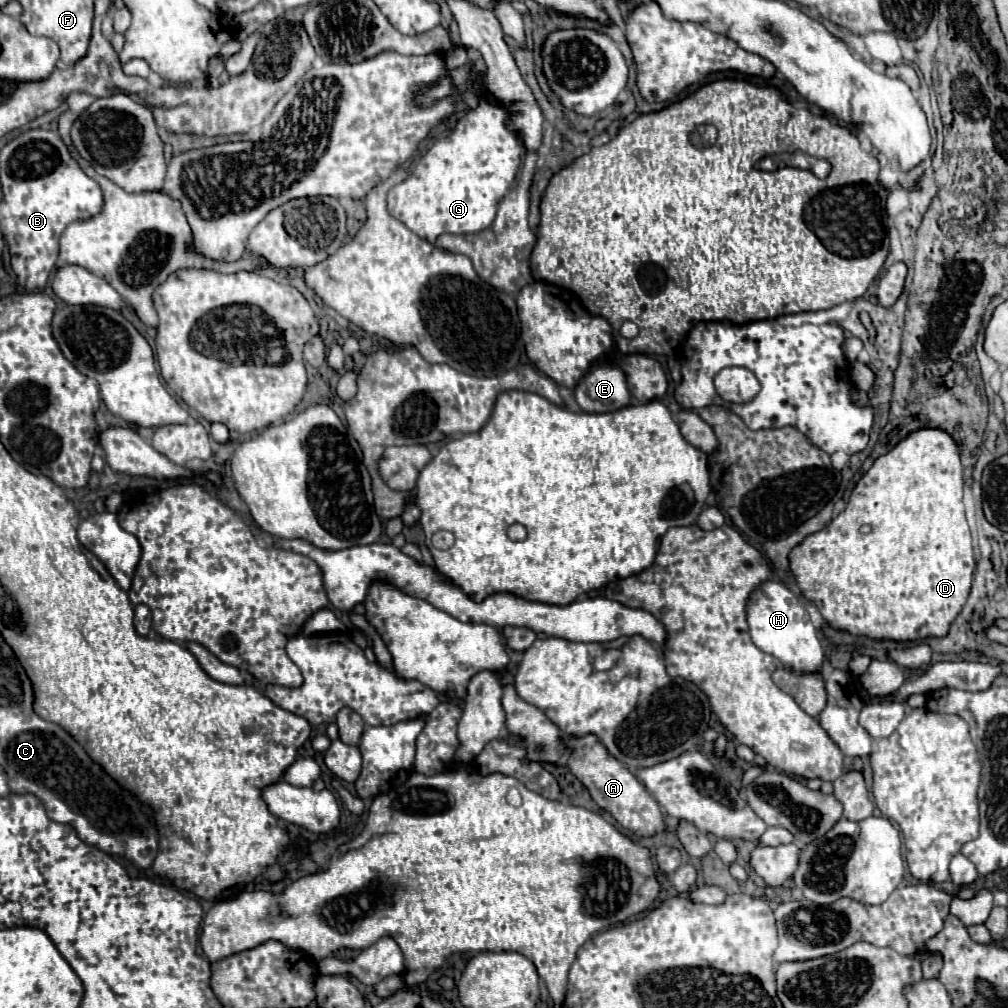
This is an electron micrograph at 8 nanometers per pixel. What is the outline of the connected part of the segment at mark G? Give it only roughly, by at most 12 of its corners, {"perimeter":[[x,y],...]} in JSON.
{"perimeter":[[479,105],[389,191],[419,237],[491,225],[525,151]]}

